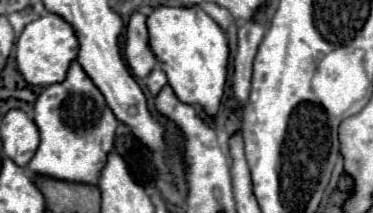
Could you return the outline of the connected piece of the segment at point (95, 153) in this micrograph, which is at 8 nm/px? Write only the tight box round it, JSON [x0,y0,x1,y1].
[29,61,117,183]

